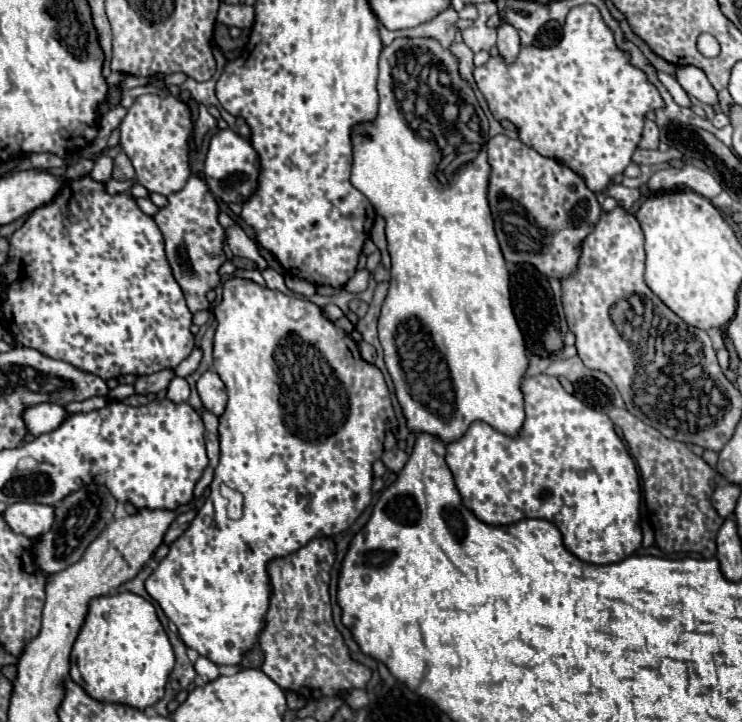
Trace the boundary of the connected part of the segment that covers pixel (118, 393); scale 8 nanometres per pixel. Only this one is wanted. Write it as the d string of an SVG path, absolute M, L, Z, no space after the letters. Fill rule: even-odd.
M118 385L116 389L110 391L108 399L110 399L110 401L124 401L124 399L130 397L132 393L134 393L134 387L132 387L132 385Z

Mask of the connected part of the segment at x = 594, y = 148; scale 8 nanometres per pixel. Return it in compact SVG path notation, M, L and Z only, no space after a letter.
M580 5L568 13L562 39L556 47L522 47L512 65L506 65L500 57L490 57L486 65L474 69L474 79L494 119L512 121L522 143L578 173L594 193L604 193L614 175L632 163L632 155L642 139L646 113L664 107L658 89L642 69L630 65L630 53L616 45L612 29L594 5Z

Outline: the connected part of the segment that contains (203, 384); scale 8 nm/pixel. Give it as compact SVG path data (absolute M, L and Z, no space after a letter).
M204 371L196 383L196 389L202 399L202 405L214 415L222 415L222 409L226 407L226 391L222 379L214 371Z

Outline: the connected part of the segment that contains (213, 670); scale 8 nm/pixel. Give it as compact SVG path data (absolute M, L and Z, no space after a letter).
M198 657L198 661L194 663L194 669L196 669L196 673L204 679L204 681L214 681L220 673L218 673L218 665L216 663L212 663L212 661L208 661L206 657Z

